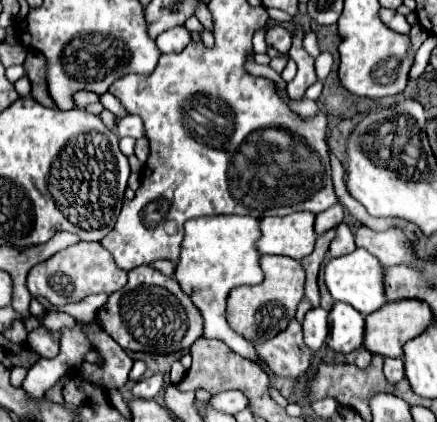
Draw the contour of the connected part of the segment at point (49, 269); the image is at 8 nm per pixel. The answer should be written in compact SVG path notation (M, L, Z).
M78 241L72 247L66 247L64 251L56 253L48 261L34 265L34 269L28 273L28 291L38 293L40 297L48 299L54 305L66 305L84 299L92 293L114 293L122 289L128 281L128 273L122 271L108 249L104 249L100 243L86 243Z

